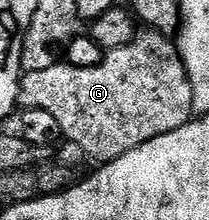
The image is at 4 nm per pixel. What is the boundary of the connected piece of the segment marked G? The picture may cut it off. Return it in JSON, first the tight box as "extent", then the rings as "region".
{"extent":[16,39,191,166],"region":[[[131,39],[119,49],[111,49],[98,65],[77,69],[69,63],[55,63],[44,71],[23,72],[22,82],[16,85],[16,101],[21,108],[46,111],[58,124],[58,132],[67,137],[82,153],[87,153],[99,166],[136,151],[144,143],[168,131],[176,131],[191,120],[191,87],[179,62],[166,58],[166,53],[154,41]]]}

